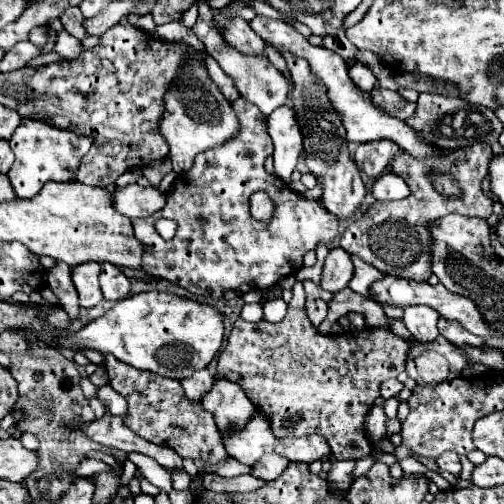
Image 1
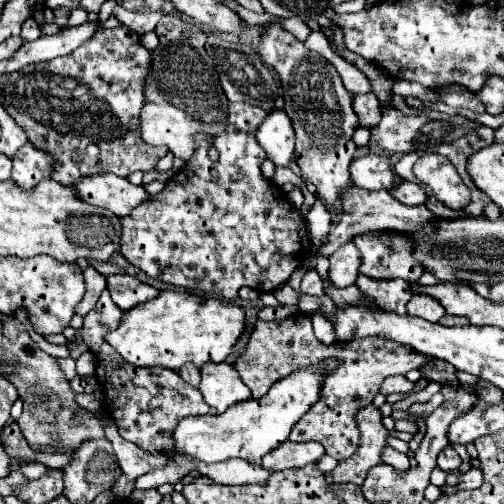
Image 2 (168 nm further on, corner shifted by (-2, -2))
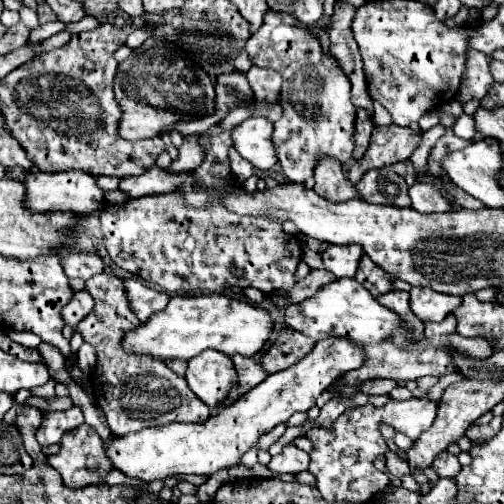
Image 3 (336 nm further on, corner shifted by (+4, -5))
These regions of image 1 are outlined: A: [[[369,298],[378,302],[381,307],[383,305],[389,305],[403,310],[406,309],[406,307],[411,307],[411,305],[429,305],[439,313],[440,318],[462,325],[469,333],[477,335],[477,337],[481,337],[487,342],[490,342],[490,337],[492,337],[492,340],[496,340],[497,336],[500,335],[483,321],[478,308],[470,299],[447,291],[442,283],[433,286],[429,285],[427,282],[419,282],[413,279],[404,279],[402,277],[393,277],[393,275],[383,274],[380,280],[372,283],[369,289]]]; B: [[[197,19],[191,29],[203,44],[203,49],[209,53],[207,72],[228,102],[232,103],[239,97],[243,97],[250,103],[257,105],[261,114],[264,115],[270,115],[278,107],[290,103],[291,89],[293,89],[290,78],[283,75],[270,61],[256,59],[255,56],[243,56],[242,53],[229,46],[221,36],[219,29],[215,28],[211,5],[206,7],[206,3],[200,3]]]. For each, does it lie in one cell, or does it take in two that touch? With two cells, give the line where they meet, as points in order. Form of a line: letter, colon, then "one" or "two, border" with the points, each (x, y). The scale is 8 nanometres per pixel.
A: one
B: two, border (210, 59), (214, 59), (232, 79), (240, 96)

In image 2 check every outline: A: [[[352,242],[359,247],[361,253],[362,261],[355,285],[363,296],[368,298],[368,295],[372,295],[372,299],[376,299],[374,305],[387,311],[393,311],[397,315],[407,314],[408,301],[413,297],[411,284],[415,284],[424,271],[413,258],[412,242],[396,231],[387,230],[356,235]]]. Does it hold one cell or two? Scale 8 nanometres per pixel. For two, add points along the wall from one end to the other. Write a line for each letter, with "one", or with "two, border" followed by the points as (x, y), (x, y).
A: two, border (359, 274), (365, 274), (370, 278), (378, 280), (397, 277), (406, 278), (411, 283)

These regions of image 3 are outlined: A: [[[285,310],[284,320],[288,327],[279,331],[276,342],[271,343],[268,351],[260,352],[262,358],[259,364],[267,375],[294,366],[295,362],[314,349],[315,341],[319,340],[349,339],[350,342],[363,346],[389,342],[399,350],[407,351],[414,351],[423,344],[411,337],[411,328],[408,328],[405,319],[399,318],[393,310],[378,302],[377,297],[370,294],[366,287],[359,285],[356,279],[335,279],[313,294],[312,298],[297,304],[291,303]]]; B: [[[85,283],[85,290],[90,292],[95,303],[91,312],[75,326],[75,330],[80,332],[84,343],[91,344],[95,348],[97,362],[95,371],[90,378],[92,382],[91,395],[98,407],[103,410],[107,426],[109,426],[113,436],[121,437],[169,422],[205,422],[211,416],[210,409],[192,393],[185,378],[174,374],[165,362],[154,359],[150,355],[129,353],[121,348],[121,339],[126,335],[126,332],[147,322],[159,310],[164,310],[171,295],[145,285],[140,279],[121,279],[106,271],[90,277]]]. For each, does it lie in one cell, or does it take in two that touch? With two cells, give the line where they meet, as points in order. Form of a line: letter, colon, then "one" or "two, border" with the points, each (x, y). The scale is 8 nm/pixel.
A: two, border (288, 327), (301, 331), (314, 341)
B: two, border (122, 279), (121, 282), (125, 289), (129, 308), (141, 322)

